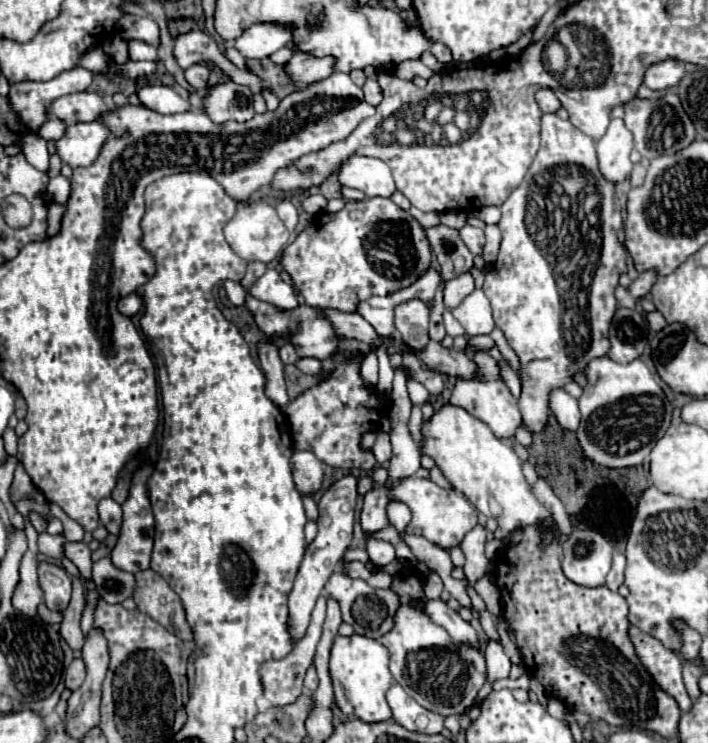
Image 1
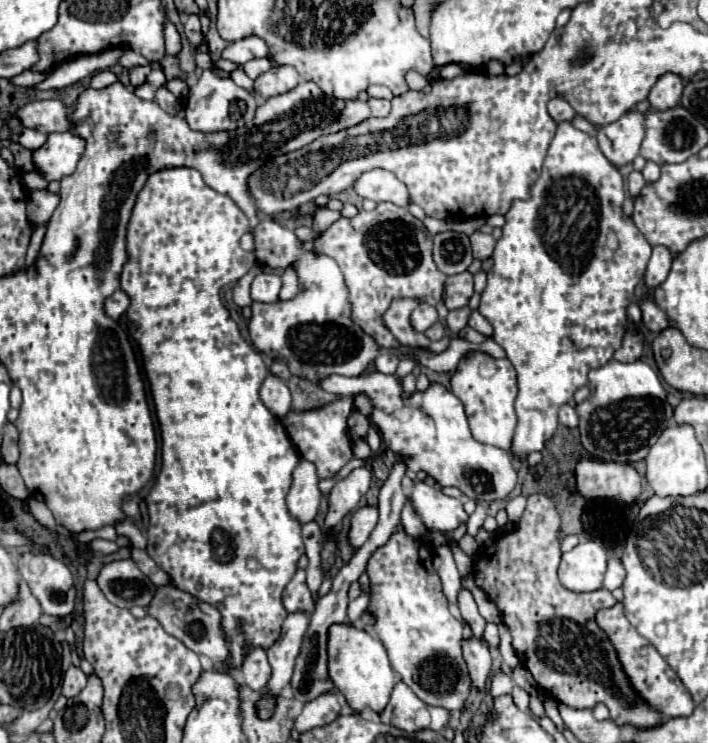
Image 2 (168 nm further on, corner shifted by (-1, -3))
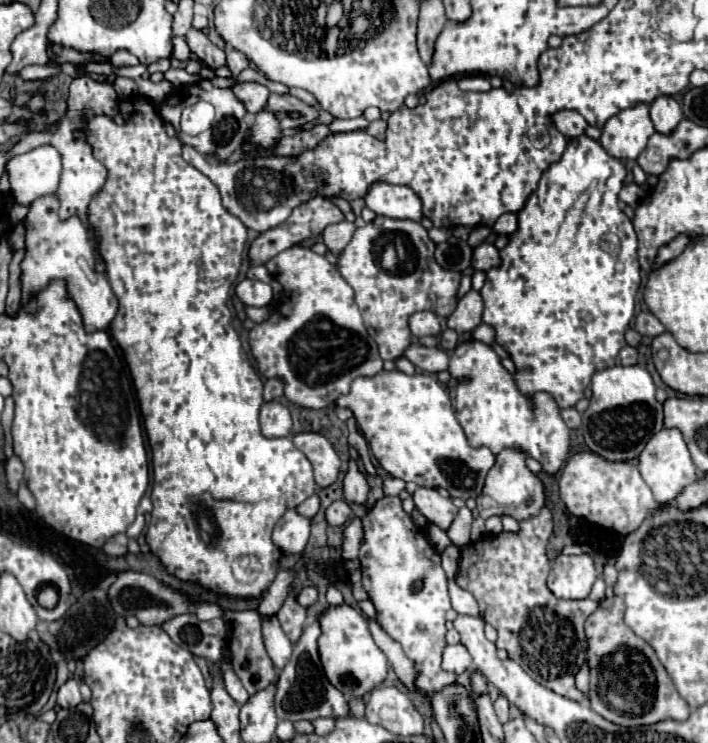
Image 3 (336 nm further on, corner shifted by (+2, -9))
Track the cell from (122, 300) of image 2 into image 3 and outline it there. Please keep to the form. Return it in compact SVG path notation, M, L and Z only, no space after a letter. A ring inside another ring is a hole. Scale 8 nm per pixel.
M47 194L31 202L25 224L25 258L21 262L21 302L27 304L33 296L45 290L53 280L67 282L67 296L75 302L83 316L87 332L107 330L117 314L117 296L113 294L109 280L103 272L97 272L95 250L89 240L89 232L77 216L61 220L57 216L59 198Z

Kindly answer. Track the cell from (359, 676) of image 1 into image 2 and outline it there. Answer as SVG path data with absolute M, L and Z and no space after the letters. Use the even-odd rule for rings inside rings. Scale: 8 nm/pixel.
M334 624L328 636L328 670L334 686L346 696L346 702L354 712L370 708L382 712L388 704L390 692L396 684L396 674L390 666L384 644L372 638L368 632L358 630L350 624Z

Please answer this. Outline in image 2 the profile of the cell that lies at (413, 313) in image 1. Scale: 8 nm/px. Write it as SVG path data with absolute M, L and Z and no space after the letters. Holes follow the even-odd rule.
M426 302L418 304L418 308L416 308L416 310L412 312L412 316L410 316L412 328L414 328L416 332L420 332L420 334L424 334L436 320L438 320L436 308L430 306L430 304L426 304Z

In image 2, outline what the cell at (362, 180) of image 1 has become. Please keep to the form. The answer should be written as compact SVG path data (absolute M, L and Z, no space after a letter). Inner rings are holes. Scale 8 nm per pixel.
M382 168L368 170L354 180L354 190L362 198L370 198L374 202L392 202L396 206L408 206L410 198L406 186L390 172Z

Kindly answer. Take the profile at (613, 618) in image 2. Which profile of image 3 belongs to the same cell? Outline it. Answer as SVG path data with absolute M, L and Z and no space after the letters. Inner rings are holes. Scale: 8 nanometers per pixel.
M619 596L603 598L585 622L589 660L589 704L605 720L617 726L645 726L661 720L687 720L691 708L677 694L655 650L625 622L625 604Z

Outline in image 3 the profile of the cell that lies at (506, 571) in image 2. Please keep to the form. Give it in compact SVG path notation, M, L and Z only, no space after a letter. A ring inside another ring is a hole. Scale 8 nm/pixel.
M543 508L535 518L521 522L519 534L499 532L497 536L485 536L461 546L455 582L475 596L479 616L497 630L497 648L505 648L539 684L569 700L579 700L573 674L585 660L587 638L583 634L583 624L597 608L597 602L589 598L561 600L547 588L551 562L545 552L551 532L551 512Z

